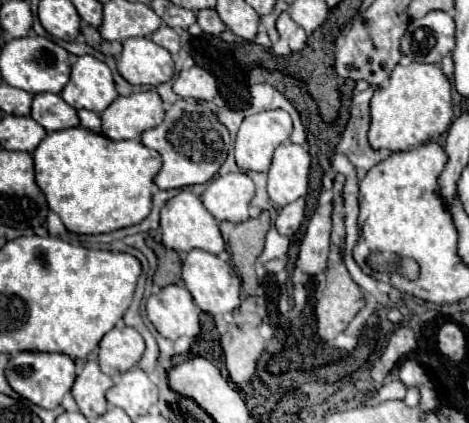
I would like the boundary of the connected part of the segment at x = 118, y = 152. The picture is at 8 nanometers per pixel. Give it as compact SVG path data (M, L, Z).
M74 126L50 132L32 152L36 184L48 200L48 208L60 216L64 226L74 234L104 234L142 222L152 208L152 178L160 170L162 160L156 150L146 148L140 140L108 140L104 134L88 132Z

